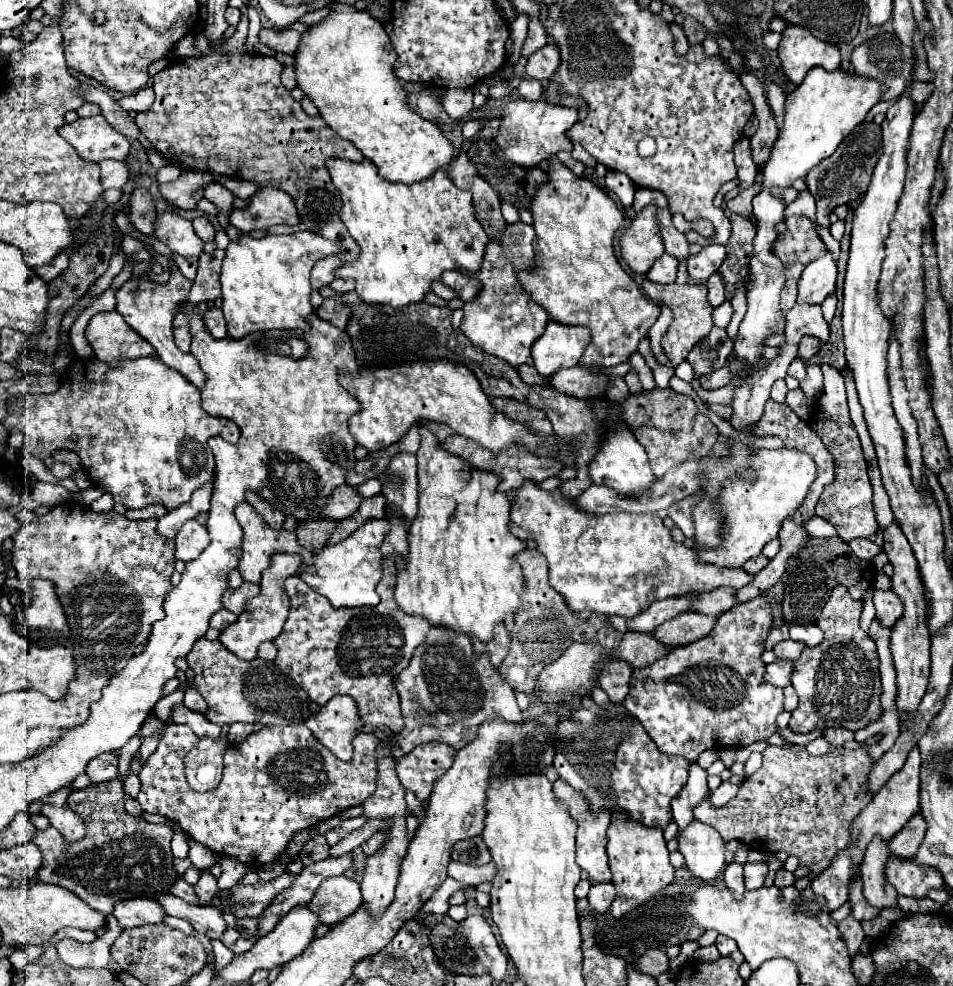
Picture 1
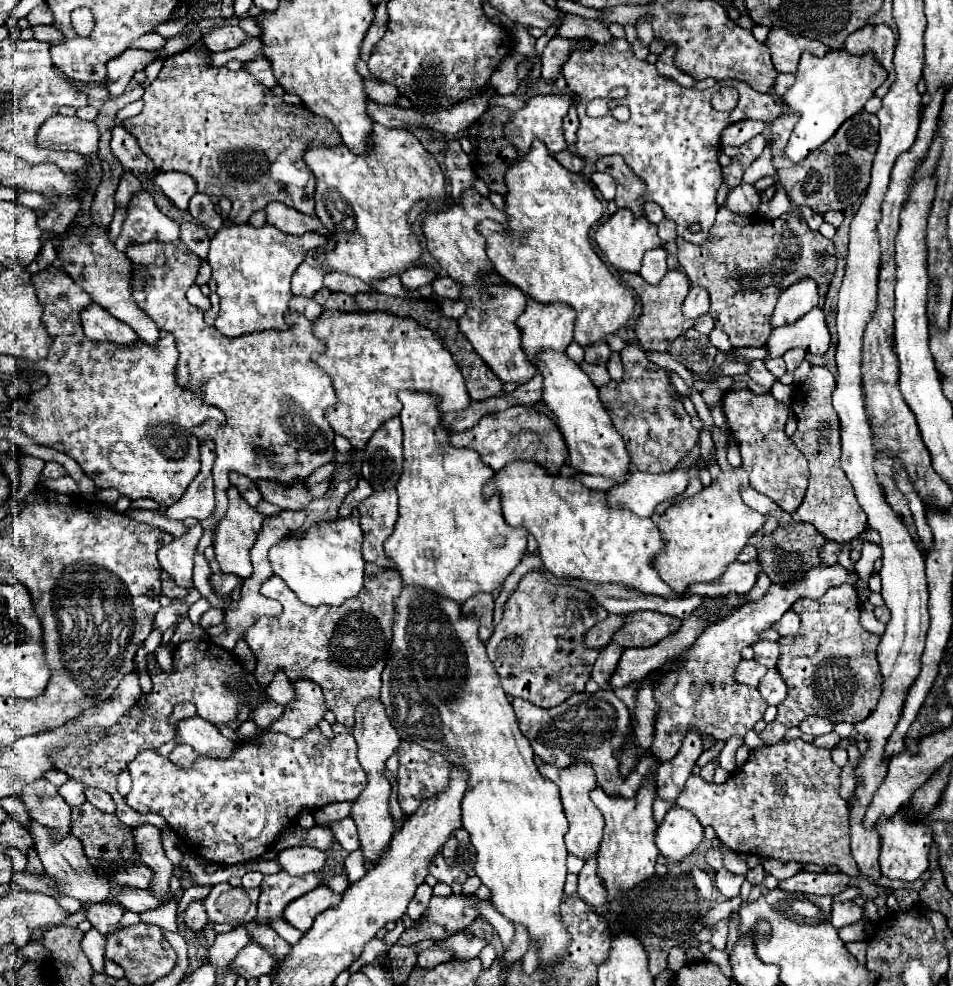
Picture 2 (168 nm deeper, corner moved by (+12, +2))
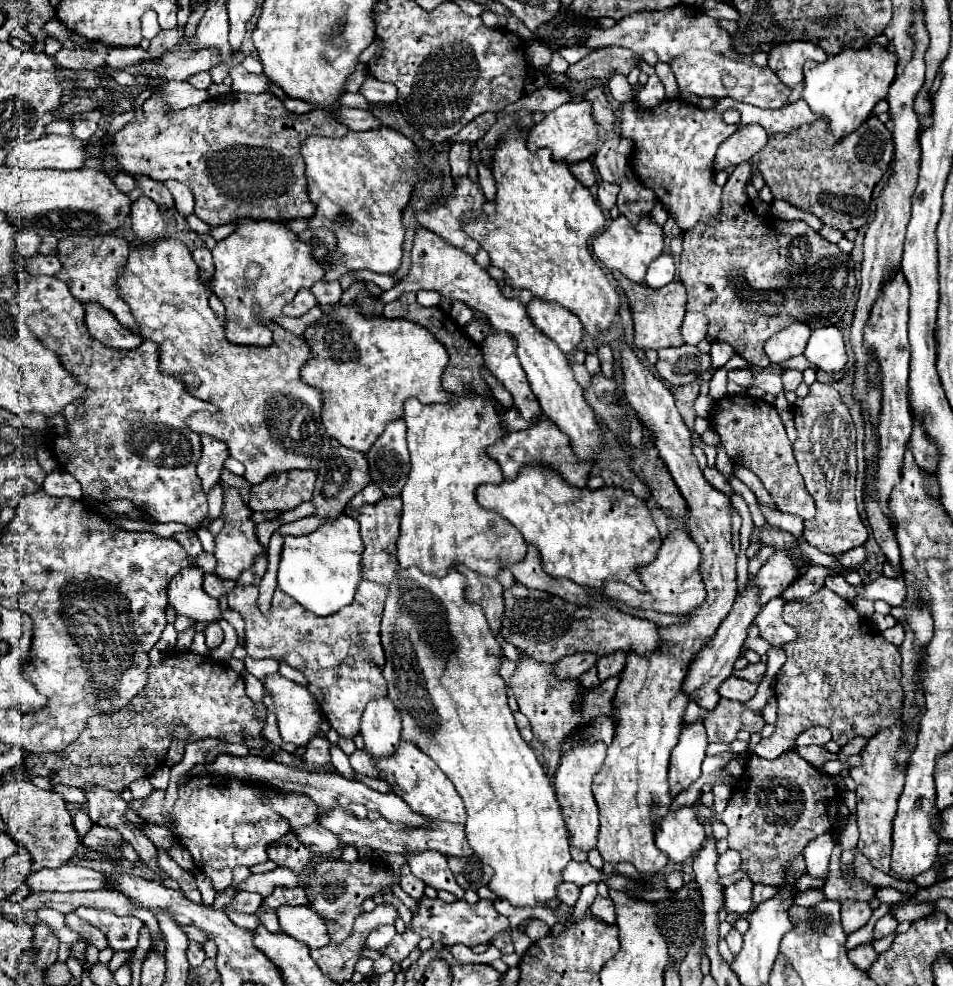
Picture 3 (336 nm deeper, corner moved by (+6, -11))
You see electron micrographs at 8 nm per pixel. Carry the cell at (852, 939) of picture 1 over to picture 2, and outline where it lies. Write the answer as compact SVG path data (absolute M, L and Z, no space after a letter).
M850 900L850 902L834 902L832 904L832 926L834 928L842 928L842 926L848 926L848 924L854 924L862 918L862 908Z

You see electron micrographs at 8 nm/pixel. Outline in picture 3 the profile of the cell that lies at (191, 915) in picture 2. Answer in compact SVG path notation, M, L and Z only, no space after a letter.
M198 941L190 943L190 947L188 947L188 963L192 967L198 967L198 965L202 965L204 959L206 959L206 953L202 949L202 943L198 943Z

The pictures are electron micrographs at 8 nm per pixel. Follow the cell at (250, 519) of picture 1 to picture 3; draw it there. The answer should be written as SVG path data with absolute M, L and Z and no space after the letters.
M228 487L226 489L226 495L224 495L224 529L216 535L216 549L214 549L214 555L216 555L216 575L222 577L222 579L238 579L242 571L246 571L248 567L254 565L254 559L264 555L264 547L262 543L258 541L256 537L256 523L252 521L252 511L248 505L242 503L242 497L238 493L238 489L234 487Z

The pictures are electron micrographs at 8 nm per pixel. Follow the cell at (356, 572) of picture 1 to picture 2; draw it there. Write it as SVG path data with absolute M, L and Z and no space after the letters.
M358 510L348 518L322 520L308 530L292 532L286 540L272 546L268 560L272 572L280 576L288 588L308 606L340 606L362 590L364 560L362 560L362 528L358 524Z

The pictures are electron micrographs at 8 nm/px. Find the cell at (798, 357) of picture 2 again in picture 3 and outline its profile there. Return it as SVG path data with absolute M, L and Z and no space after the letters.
M794 369L784 371L782 373L782 383L784 383L784 389L794 391L802 383L802 371L794 371Z

